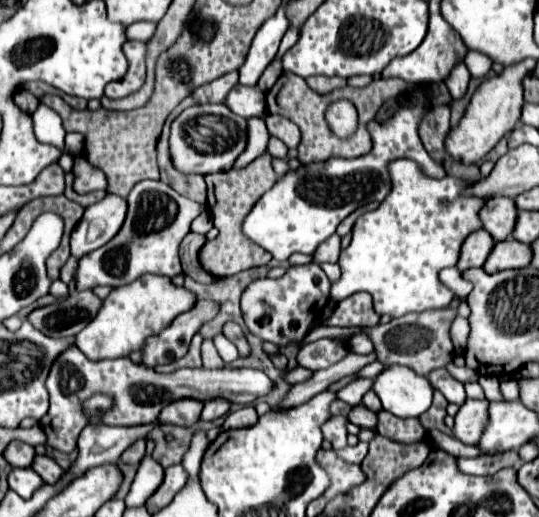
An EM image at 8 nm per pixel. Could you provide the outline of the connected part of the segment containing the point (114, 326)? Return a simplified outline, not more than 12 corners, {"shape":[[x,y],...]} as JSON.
{"shape":[[143,274],[75,336],[89,360],[143,350],[197,296]]}

